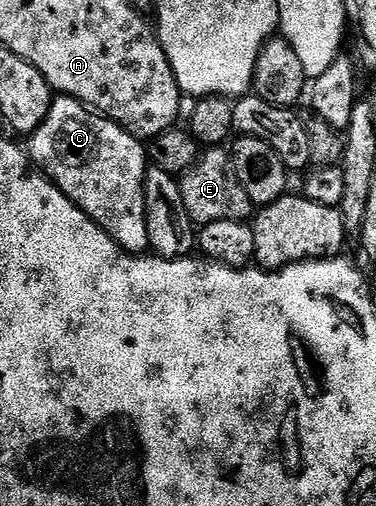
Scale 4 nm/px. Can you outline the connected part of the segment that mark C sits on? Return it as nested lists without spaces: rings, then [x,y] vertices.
[[[58,95],[53,101],[47,118],[28,137],[27,155],[44,175],[53,181],[62,194],[79,210],[89,215],[109,237],[125,252],[145,254],[150,251],[147,232],[147,206],[145,205],[145,172],[151,167],[147,148],[123,126],[102,116],[87,104],[80,104],[75,98]]]

